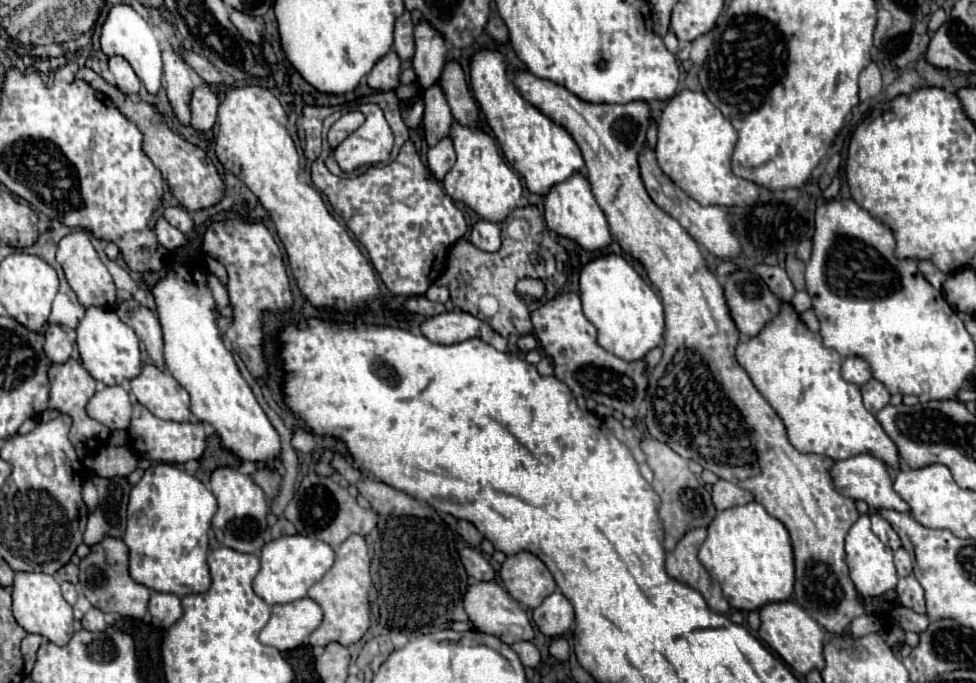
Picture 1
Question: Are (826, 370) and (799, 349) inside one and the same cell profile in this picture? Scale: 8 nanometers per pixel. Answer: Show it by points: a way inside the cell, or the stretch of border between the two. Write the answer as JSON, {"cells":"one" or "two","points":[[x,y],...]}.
{"cells":"one","points":[[811,356]]}

